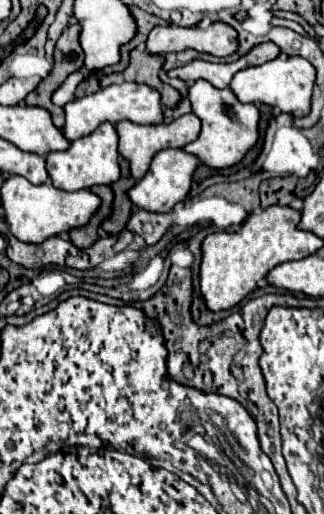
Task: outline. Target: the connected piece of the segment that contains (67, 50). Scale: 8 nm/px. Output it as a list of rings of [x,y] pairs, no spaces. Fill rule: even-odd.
[[[70,24],[62,36],[58,38],[56,42],[56,48],[54,48],[54,68],[50,70],[50,74],[38,84],[36,88],[36,94],[30,92],[26,96],[26,104],[28,106],[40,106],[40,108],[46,108],[52,116],[52,122],[54,126],[62,128],[64,126],[64,110],[60,106],[54,106],[50,96],[52,92],[64,82],[64,78],[72,72],[76,72],[78,68],[82,68],[84,64],[84,52],[80,48],[80,42],[78,42],[78,36],[80,36],[80,24]]]

